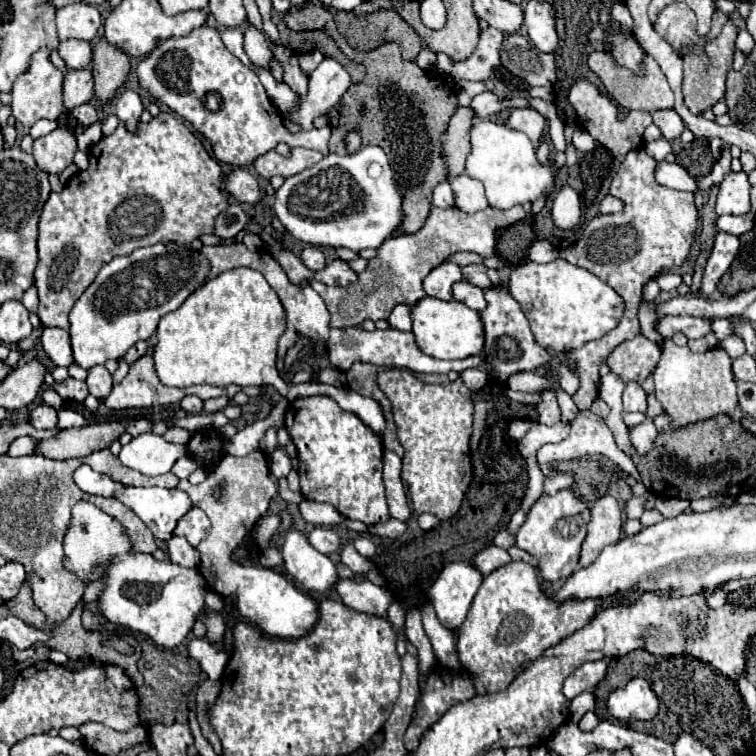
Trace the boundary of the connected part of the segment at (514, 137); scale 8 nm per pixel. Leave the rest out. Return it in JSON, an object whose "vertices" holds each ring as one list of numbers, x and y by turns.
{"vertices":[[482,120,472,128,472,152,466,162,466,174,478,178,486,188,486,198,492,208,512,208,516,204,534,202,542,194,554,188,554,164,540,164,536,160,534,146,524,132,512,130,508,126,494,124,490,120]]}

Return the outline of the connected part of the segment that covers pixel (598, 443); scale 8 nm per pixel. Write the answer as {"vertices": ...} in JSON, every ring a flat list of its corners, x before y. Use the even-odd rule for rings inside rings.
{"vertices":[[584,410,584,412,578,412,574,422,572,422,572,432,566,440,562,440,560,444,544,444,540,450,538,450,538,464,540,464,540,470,546,478,550,476,556,476,558,472,554,470,554,462,562,462,562,460,576,460,576,458,584,458,584,456,602,456,602,458,608,458,612,460,616,466,620,466,624,472,632,474,632,476,638,476,638,470,632,462,632,458,628,458,614,442,614,436,612,432,608,430,606,422,592,414,590,410]]}

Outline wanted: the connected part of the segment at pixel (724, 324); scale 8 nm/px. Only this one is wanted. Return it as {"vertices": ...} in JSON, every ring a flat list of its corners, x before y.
{"vertices":[[716,318,716,320,712,322,712,328,714,328,714,334,716,334,720,340,724,340,724,338,736,334,730,318]]}

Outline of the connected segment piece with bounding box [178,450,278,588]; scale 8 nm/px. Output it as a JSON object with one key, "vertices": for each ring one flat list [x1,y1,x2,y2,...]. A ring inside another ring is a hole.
{"vertices":[[254,450,242,458,228,454,222,458,220,466,202,484,192,486,188,480,180,480,180,484,178,484,178,488,190,496,192,504,206,510,208,518,212,520,212,530,210,530,208,538,196,546,202,554,200,572,212,588,216,588,216,582,224,582,224,586,226,586,224,576,226,576,226,570,230,568,232,552,238,548,242,538,252,530,256,520,266,514,270,498,278,492,278,486,270,476,266,458,268,456,262,450],[214,484,228,484,228,494,220,502,212,496]]}

